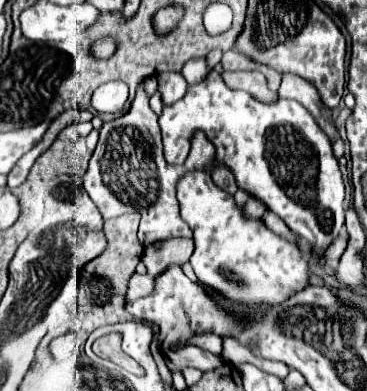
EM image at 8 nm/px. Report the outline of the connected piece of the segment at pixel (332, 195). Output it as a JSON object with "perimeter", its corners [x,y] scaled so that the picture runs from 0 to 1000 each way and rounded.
{"perimeter":[[[578,182],[550,212],[523,217],[501,253],[480,258],[463,274],[447,274],[436,294],[436,330],[441,330],[441,361],[447,361],[447,402],[458,417],[474,417],[474,422],[485,422],[485,412],[507,412],[523,340],[534,330],[556,335],[561,350],[589,376],[583,422],[599,422],[599,417],[621,422],[643,453],[649,478],[670,483],[692,504],[708,504],[736,540],[768,555],[796,591],[807,591],[856,632],[861,652],[872,652],[899,627],[899,616],[921,606],[921,596],[932,591],[937,463],[932,463],[926,422],[905,391],[905,366],[894,361],[894,345],[861,320],[856,299],[812,258],[760,251],[752,269],[719,269],[665,233],[621,228],[605,197],[589,182]]]}

